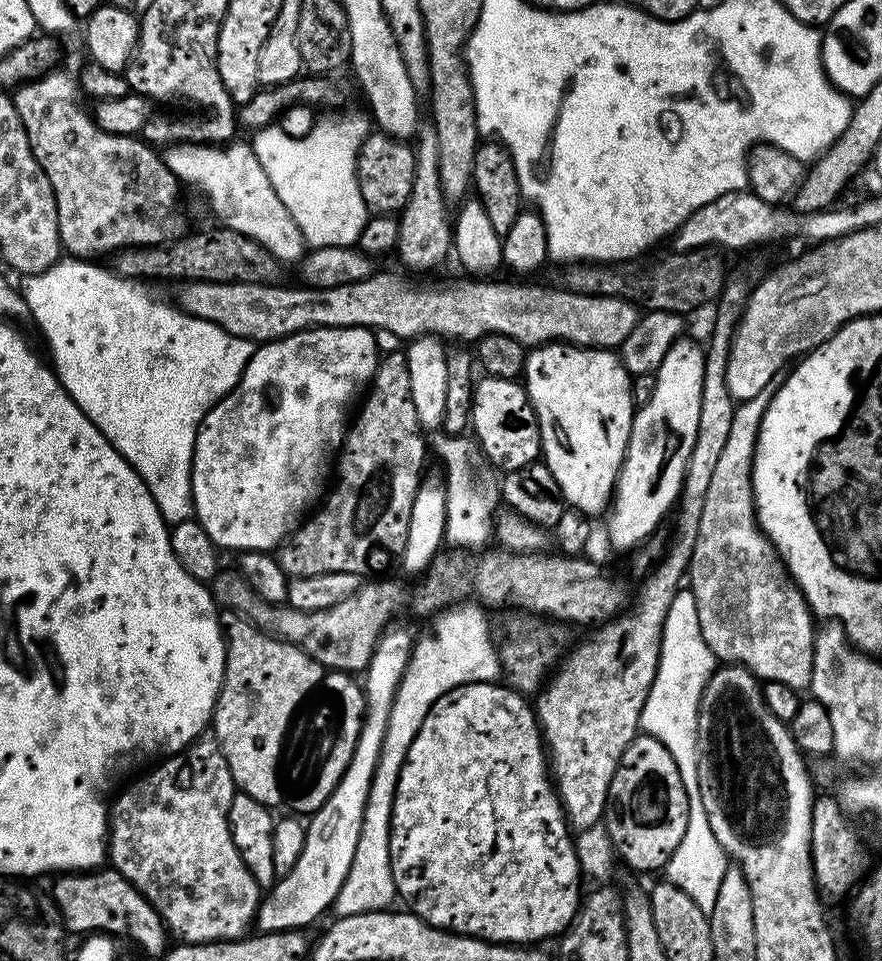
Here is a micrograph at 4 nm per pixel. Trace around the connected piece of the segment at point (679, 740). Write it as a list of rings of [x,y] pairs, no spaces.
[[[681,590],[676,593],[674,602],[670,602],[670,610],[666,610],[658,674],[655,675],[650,694],[647,695],[640,727],[647,735],[658,738],[658,742],[662,742],[670,750],[678,766],[678,774],[682,777],[682,786],[686,787],[686,834],[668,860],[667,879],[671,880],[674,886],[686,890],[686,894],[690,894],[690,898],[698,902],[702,911],[709,914],[714,910],[714,898],[718,898],[718,886],[722,886],[724,871],[730,866],[729,857],[725,855],[724,848],[710,828],[698,782],[699,702],[708,680],[717,668],[716,656],[710,646],[706,646],[702,630],[698,626],[698,606],[694,602],[694,594],[690,590]]]

